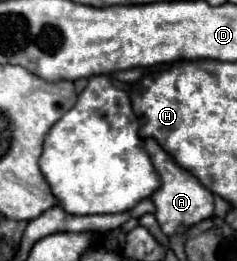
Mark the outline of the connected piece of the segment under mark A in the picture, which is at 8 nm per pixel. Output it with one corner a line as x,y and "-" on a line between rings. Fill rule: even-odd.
144,139
144,151
148,153
158,177
160,177
160,187
150,195
154,207
156,207
156,219
164,235
174,235
174,233
184,233
188,225
200,223
202,219
210,217
214,213
214,197
212,193
200,185
200,181
178,167
172,157
154,141
154,139

